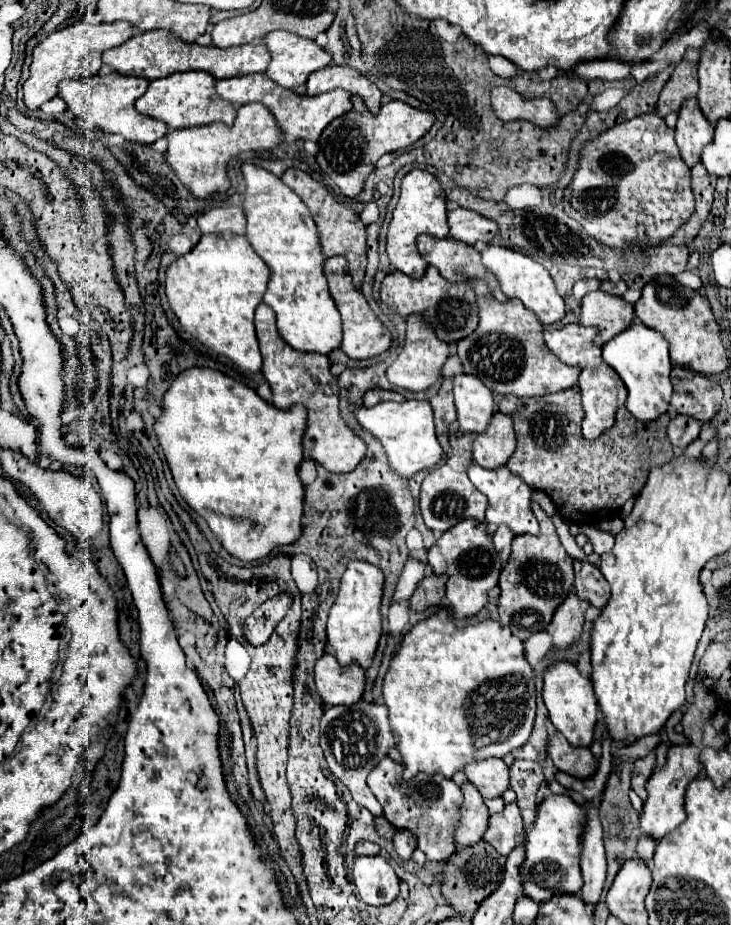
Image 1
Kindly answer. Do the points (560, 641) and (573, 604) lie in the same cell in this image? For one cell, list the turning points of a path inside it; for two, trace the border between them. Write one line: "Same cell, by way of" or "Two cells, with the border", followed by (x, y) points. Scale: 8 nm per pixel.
Same cell, by way of (564, 621)

